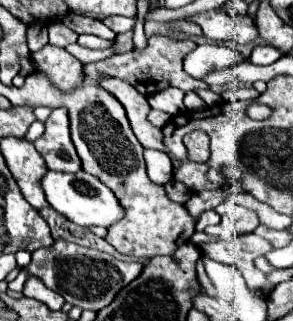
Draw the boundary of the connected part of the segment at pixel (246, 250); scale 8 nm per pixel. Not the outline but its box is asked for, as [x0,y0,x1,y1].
[200,233,274,291]

